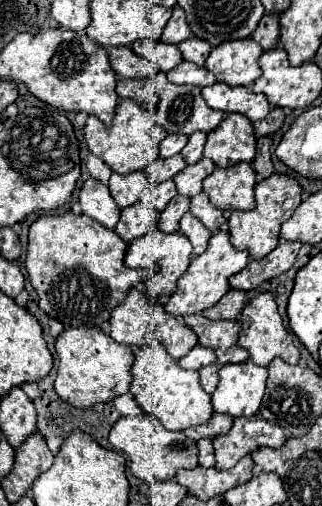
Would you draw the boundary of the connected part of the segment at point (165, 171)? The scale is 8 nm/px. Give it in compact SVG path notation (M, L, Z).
M174 155L170 159L162 159L158 157L154 163L150 163L146 167L146 175L152 183L162 183L162 181L168 181L172 179L174 175L178 175L182 169L186 167L186 161L182 159L182 155Z

